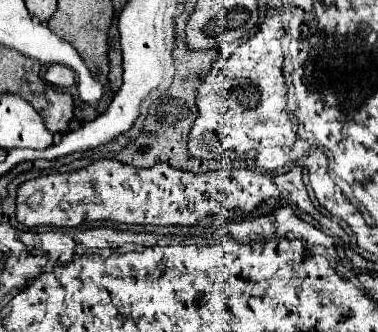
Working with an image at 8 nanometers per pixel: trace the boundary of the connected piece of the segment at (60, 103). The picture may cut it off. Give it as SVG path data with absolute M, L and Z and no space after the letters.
M51 93L51 105L47 105L45 111L41 111L47 115L47 123L45 127L51 133L65 133L67 131L67 123L73 117L73 99L69 93Z

